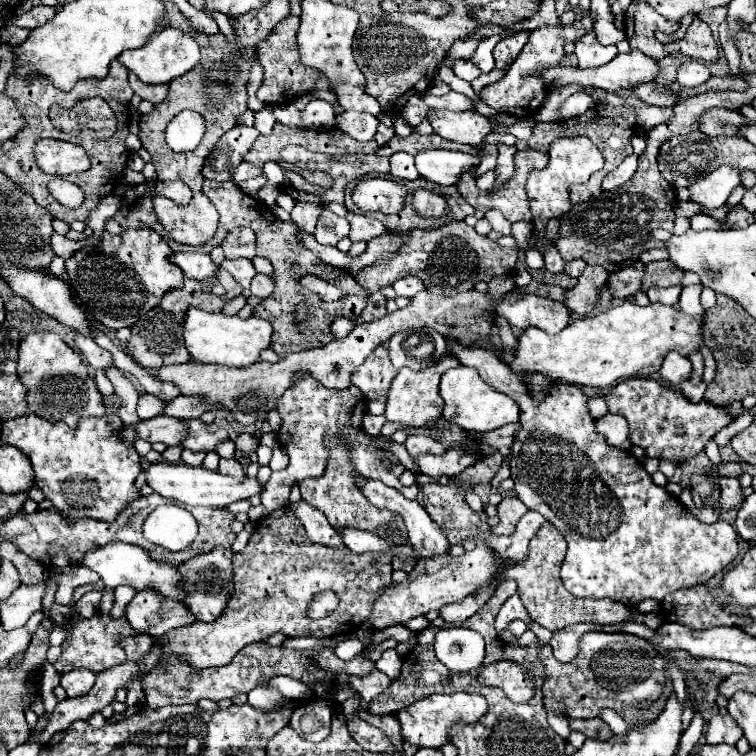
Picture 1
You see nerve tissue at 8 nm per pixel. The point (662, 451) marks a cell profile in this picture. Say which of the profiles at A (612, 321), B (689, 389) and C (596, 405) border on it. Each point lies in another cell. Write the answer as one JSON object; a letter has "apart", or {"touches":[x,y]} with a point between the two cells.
{"A":{"touches":[634,377]},"B":{"touches":[688,398]},"C":{"touches":[606,404]}}

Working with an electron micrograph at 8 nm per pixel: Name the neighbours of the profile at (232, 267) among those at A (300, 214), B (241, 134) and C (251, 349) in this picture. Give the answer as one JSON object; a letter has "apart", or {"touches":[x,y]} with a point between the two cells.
{"A":"apart","B":"apart","C":"apart"}

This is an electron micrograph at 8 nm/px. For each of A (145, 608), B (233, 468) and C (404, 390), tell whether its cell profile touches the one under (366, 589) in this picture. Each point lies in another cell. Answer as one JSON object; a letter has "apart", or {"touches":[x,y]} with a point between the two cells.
{"A":{"touches":[177,627]},"B":"apart","C":"apart"}

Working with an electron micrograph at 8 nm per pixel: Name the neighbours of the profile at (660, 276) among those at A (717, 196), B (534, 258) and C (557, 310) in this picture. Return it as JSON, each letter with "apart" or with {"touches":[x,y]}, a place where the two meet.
{"A":"apart","B":"apart","C":"apart"}

